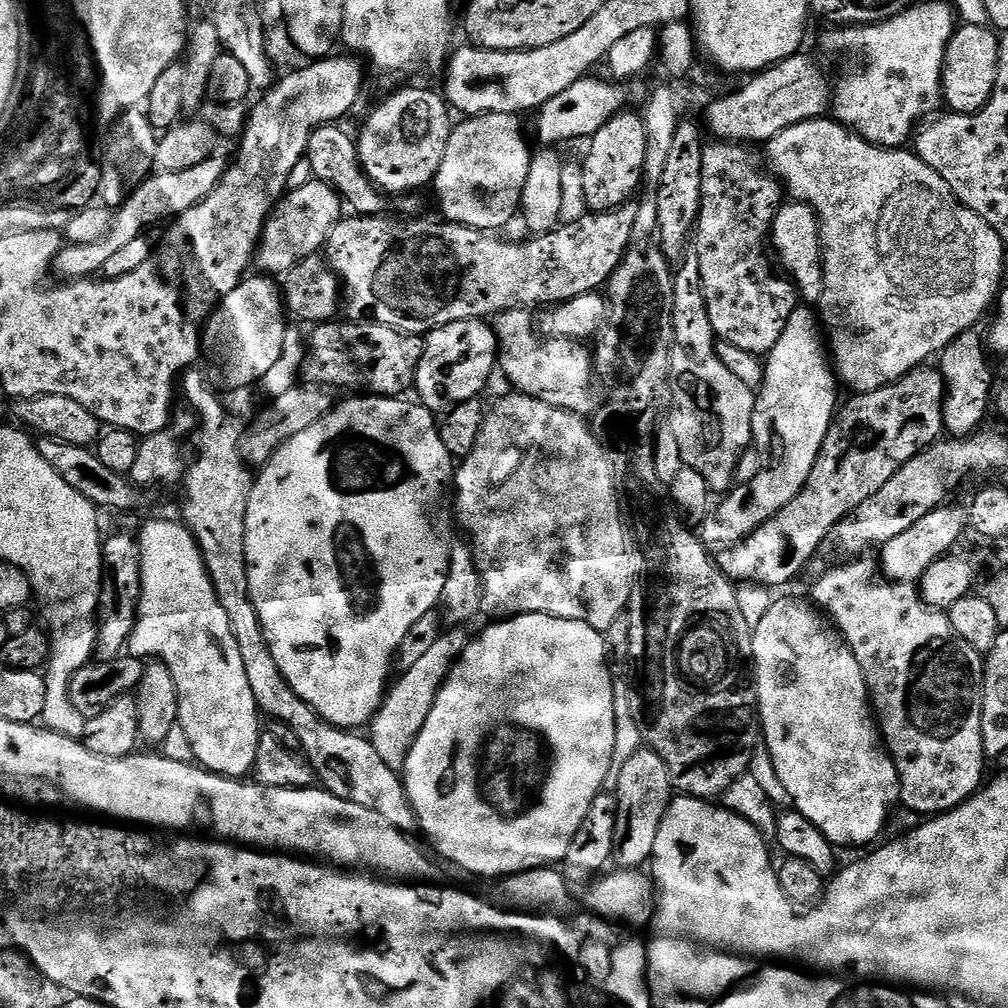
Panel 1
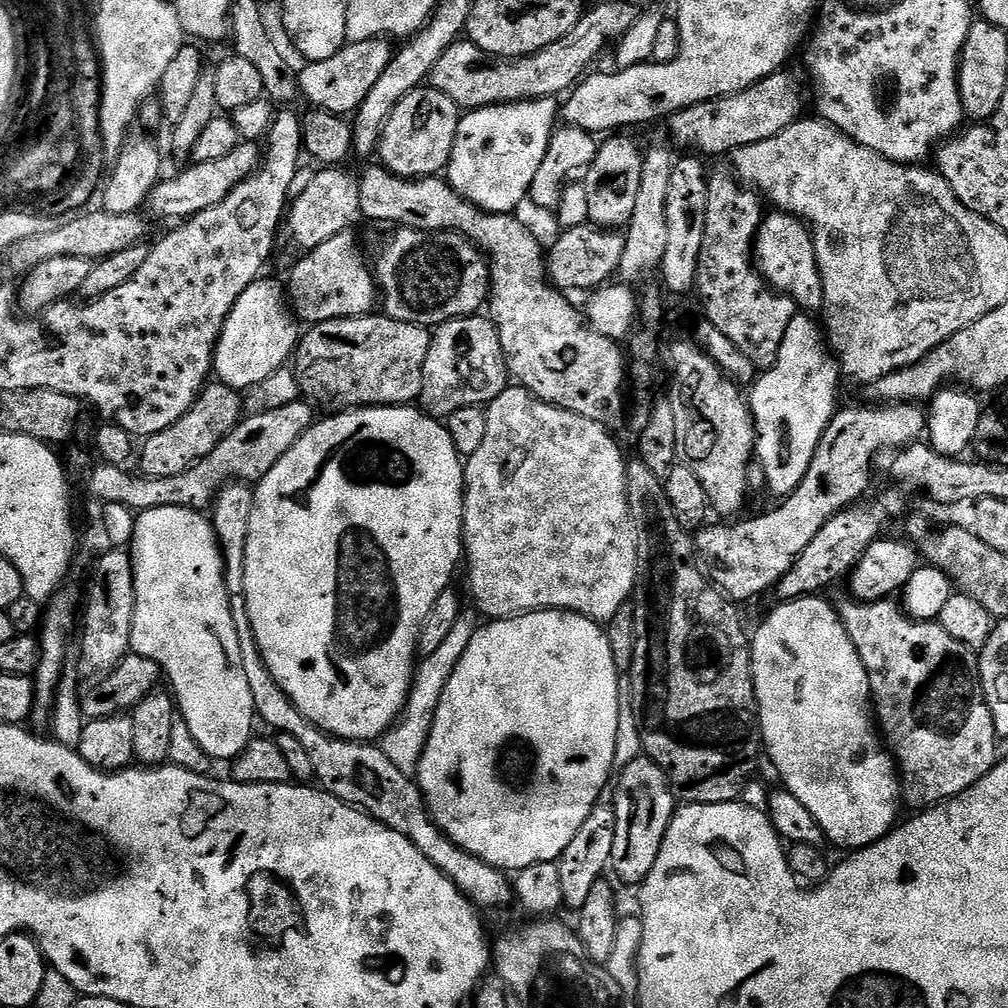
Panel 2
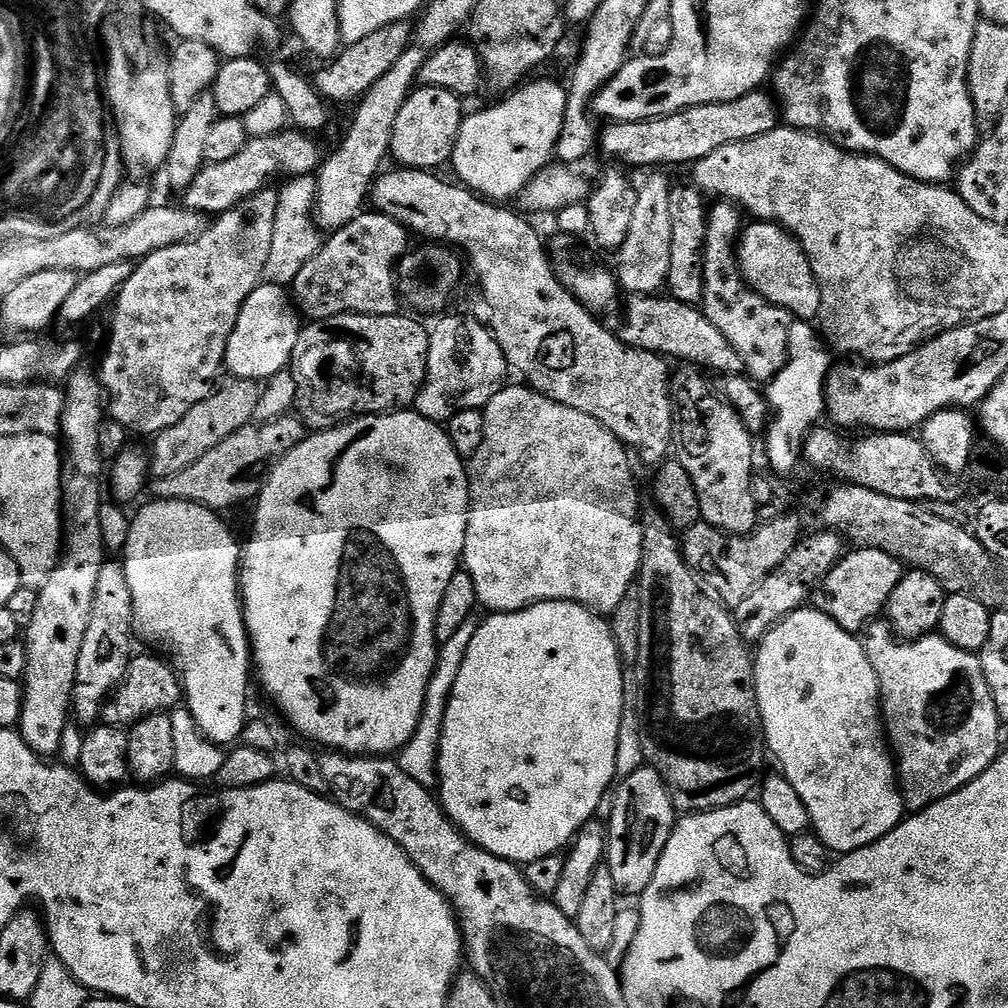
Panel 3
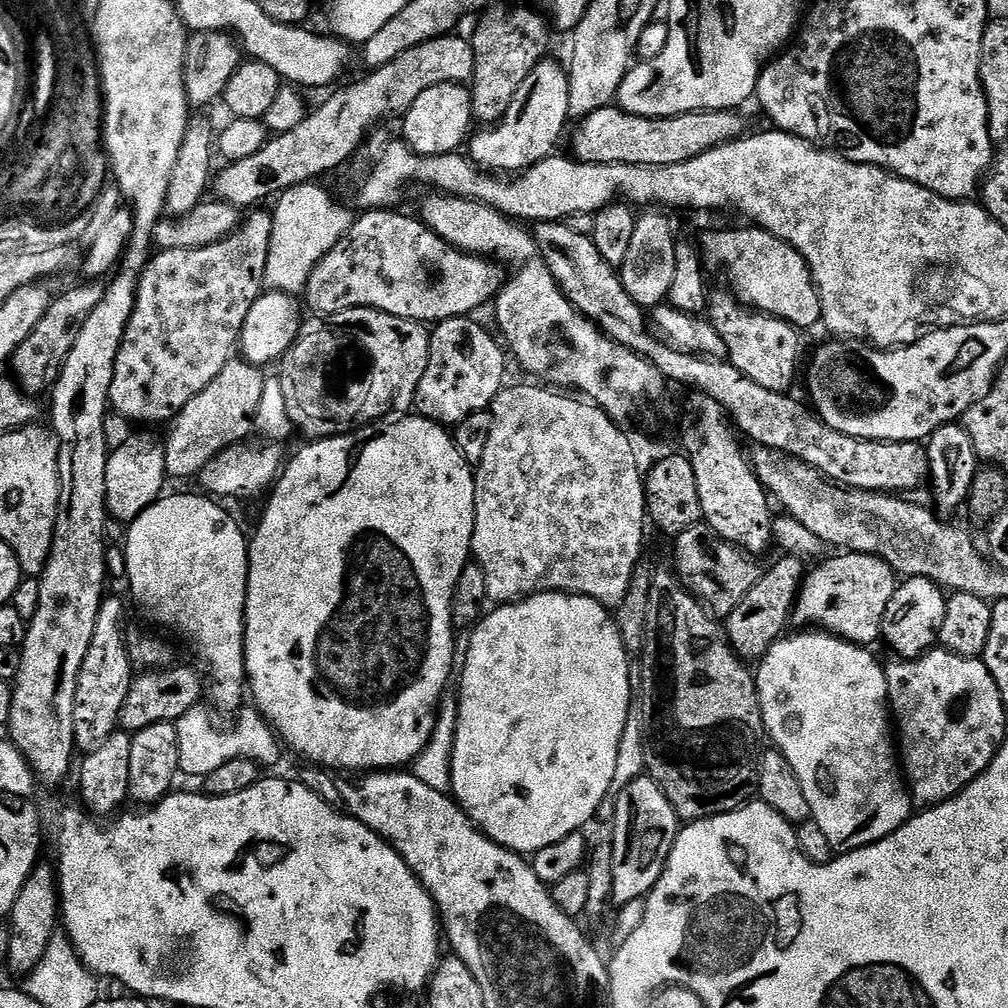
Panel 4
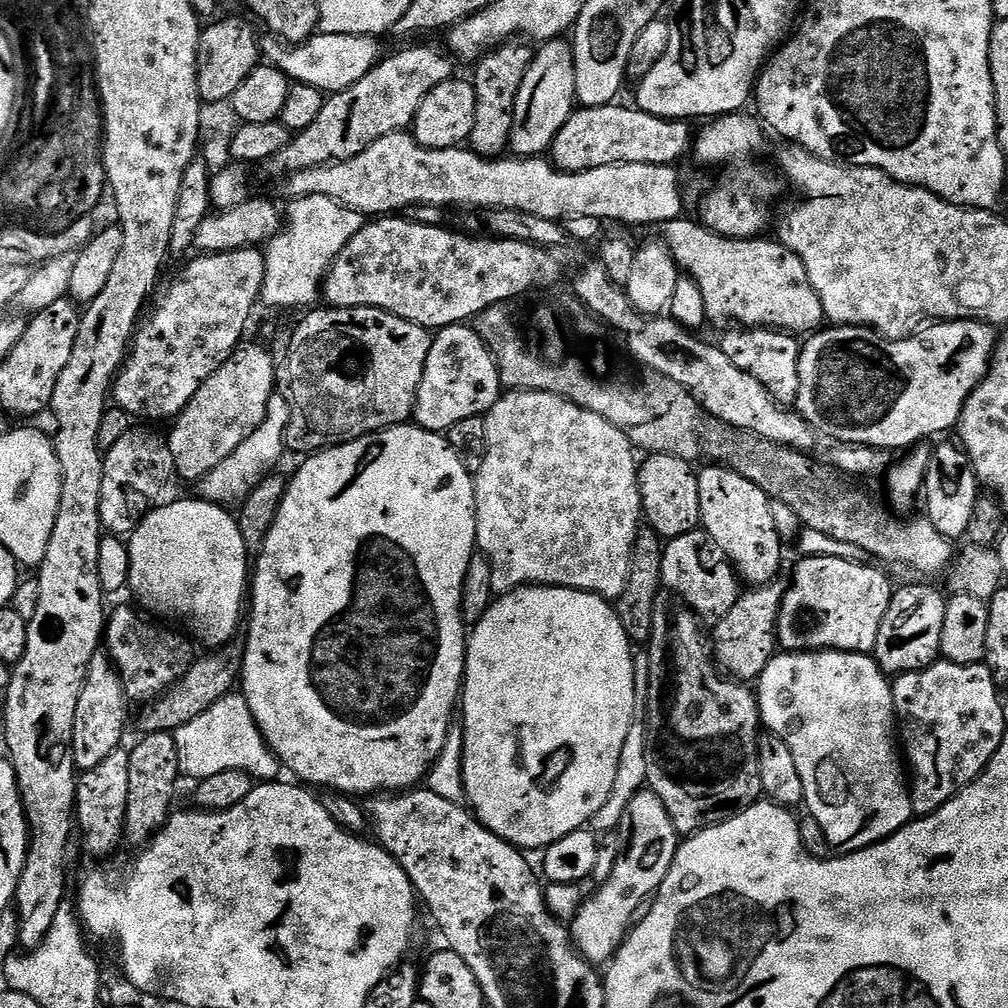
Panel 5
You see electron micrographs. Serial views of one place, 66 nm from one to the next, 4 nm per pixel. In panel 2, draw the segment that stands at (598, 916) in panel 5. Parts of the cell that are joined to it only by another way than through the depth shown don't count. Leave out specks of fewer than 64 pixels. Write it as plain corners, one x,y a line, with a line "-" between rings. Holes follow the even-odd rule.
641,754
630,766
619,769
620,785
616,788
616,825
614,826
614,850
612,851
611,871
617,872
622,879
633,886
639,885
644,877
654,870
654,862
658,862
658,850
662,850
662,838
666,838
666,830
672,821
678,807
677,797
674,795
672,785
668,782
667,774
655,762

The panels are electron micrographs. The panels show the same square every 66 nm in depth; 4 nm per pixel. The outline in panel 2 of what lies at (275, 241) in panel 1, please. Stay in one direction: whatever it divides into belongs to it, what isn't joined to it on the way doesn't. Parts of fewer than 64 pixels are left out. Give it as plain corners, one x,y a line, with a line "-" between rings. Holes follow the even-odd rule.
324,166
315,173
313,182
295,197
286,216
286,232
292,235
300,250
311,250
330,242
338,234
349,231
360,215
360,182
340,166

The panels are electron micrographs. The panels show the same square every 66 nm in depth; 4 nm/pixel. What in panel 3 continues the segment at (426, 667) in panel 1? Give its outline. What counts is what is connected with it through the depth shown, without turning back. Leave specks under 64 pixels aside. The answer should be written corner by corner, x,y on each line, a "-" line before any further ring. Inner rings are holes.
474,614
470,618
466,618
465,625
461,626
450,639
439,645
436,669
430,678
428,697
424,703
420,725
416,733
413,734
410,743
401,748
398,753
400,769
406,774
410,774
410,778
414,778
414,782
418,782
423,788
431,789
437,783
436,763
440,753
440,732
446,718
448,700
452,697
454,682
458,678
458,670
462,670
466,650
470,650
470,641
474,638
474,634
478,634
481,623
479,615

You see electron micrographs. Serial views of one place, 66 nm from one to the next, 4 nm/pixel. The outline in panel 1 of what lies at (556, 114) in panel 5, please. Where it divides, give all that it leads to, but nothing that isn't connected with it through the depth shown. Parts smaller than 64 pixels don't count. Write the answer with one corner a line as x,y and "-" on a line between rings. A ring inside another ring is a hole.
486,114
485,116
474,116
471,118
464,118
453,127
452,137
446,148
446,154
442,160
442,166
436,171
436,179
434,181
434,189
440,195
440,208
444,211
443,219
454,224
465,224
467,228
479,228
481,230
500,230
503,224
508,224
512,220
512,215
517,215
520,208
520,200
524,197
524,187
528,181
528,175
532,169
532,161
534,159
533,149
528,149
528,140
524,137
524,132
520,129
520,116
511,116
510,114

